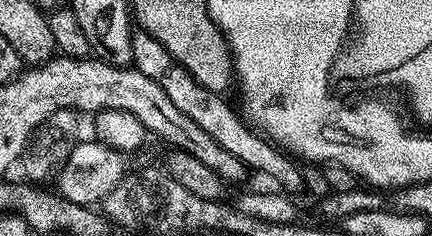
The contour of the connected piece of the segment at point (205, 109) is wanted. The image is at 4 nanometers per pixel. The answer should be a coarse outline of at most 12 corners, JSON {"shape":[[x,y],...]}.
{"shape":[[133,32],[132,65],[166,91],[218,147],[285,194],[301,166],[197,83],[149,33]]}

